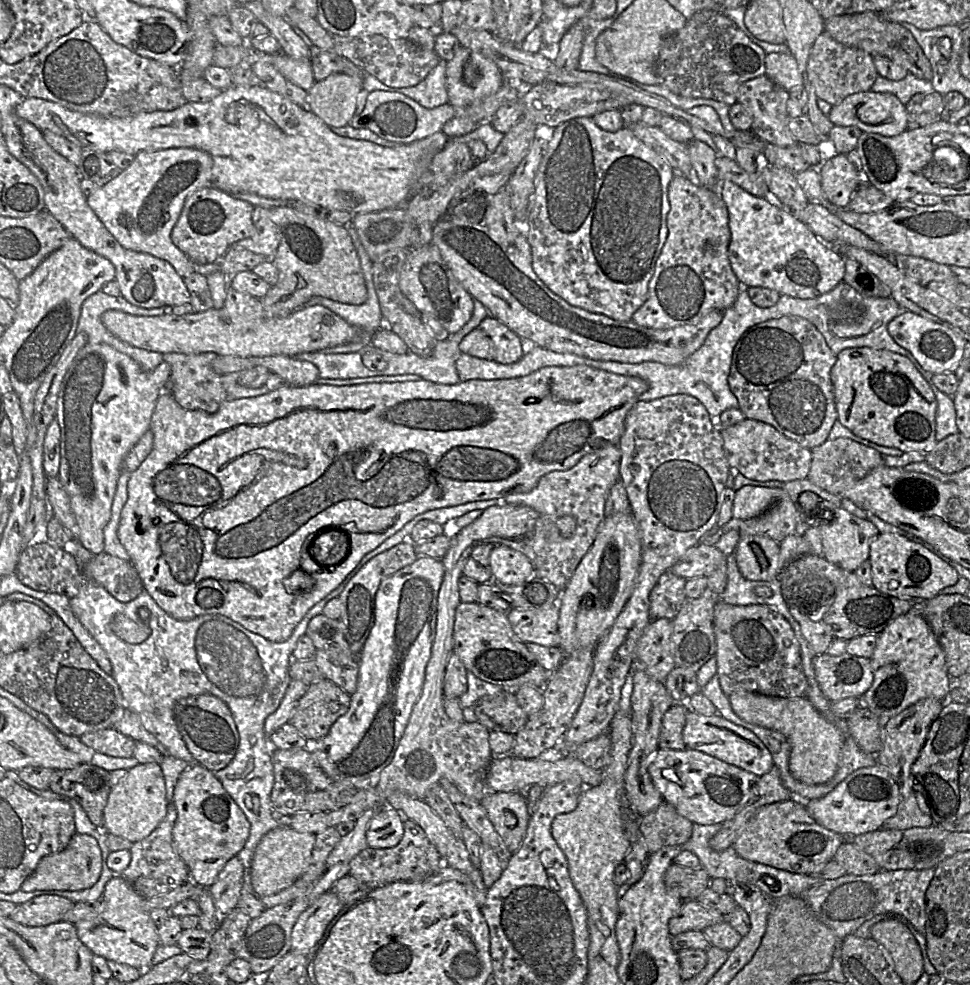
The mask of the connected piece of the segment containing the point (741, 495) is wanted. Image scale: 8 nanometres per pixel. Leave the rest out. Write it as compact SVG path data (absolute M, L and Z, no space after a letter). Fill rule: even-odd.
M745 485L736 490L733 517L751 519L763 513L782 496L782 488Z

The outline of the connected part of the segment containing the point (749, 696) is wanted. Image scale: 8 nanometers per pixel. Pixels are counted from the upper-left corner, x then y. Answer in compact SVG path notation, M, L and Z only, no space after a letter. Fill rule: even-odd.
M737 692L729 696L732 710L748 723L781 732L790 744L789 770L805 784L821 784L837 771L843 750L843 736L806 697L783 698L756 692Z

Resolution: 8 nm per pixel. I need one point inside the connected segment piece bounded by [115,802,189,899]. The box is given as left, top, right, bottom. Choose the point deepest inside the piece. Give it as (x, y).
(155, 868)

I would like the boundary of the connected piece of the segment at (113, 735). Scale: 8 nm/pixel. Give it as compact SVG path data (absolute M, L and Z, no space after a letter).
M113 728L85 733L79 738L95 752L118 758L133 756L135 741Z

